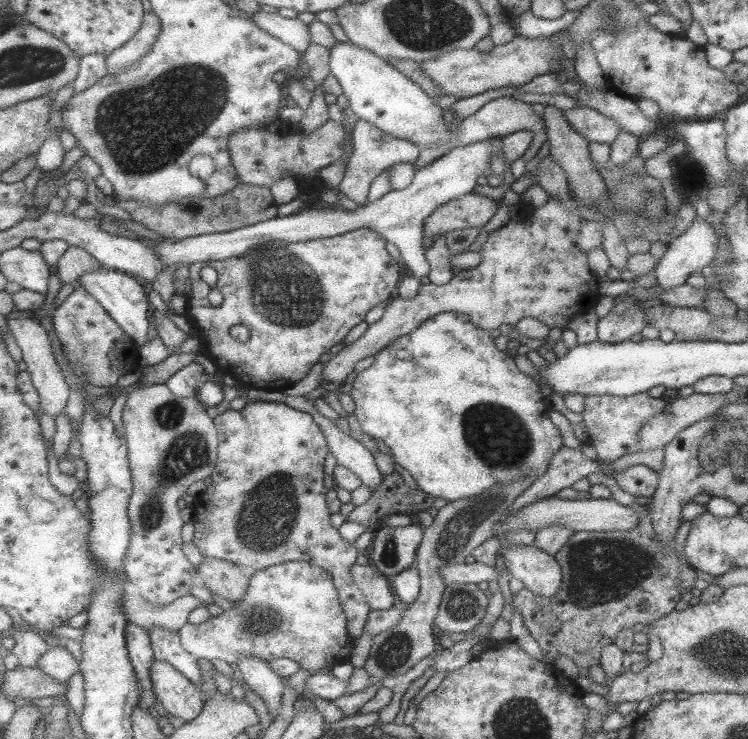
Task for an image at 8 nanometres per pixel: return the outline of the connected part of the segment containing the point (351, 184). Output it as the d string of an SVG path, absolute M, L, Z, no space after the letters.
M360 119L356 131L354 131L355 152L349 161L348 172L344 182L339 186L341 192L354 200L358 206L369 202L368 193L373 178L384 169L394 164L414 163L418 160L418 154L422 148L412 141L404 140L374 126L367 120Z

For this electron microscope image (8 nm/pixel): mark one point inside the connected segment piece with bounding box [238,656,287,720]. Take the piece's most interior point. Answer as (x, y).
(261, 677)

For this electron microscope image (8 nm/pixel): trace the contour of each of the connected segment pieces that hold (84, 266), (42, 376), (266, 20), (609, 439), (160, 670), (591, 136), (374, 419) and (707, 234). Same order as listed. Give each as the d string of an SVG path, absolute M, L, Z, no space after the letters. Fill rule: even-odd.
M78 246L70 247L56 267L59 270L59 277L66 284L75 284L78 279L90 272L108 268L87 249Z
M17 309L16 312L8 316L8 325L24 352L23 360L28 364L28 371L33 375L34 383L42 395L43 408L41 412L49 414L57 420L57 416L69 405L73 392L72 386L68 384L68 378L64 376L64 370L60 368L60 362L54 354L54 346L48 329L42 326L40 321L32 320L28 313L28 311Z
M260 11L253 19L260 28L266 29L272 35L279 37L287 44L299 48L302 53L312 46L312 31L309 24L296 18L286 18L280 13Z
M646 392L632 396L586 396L583 420L589 431L589 441L597 450L597 460L614 462L625 454L639 451L639 430L657 412L664 410L670 400L654 398Z
M156 658L151 675L155 696L164 704L168 714L182 717L186 723L203 715L207 702L205 692L176 665Z
M590 107L563 110L564 118L571 127L589 142L603 142L611 145L621 130L611 118Z
M444 312L430 320L426 320L411 333L397 338L376 354L375 361L367 370L361 372L353 384L352 396L356 402L356 416L363 432L371 437L379 438L392 450L396 464L406 468L413 476L416 484L427 494L455 501L474 496L490 488L496 483L513 483L524 477L542 476L548 468L552 455L562 446L563 440L558 427L548 417L548 408L540 391L538 382L526 374L522 374L514 363L514 355L508 350L499 350L494 343L490 331L472 324L470 316Z
M696 217L692 226L682 235L668 244L668 250L664 252L660 262L656 266L656 289L674 289L686 284L687 278L692 272L698 272L714 262L714 255L718 250L720 238L716 236L711 222L707 218Z

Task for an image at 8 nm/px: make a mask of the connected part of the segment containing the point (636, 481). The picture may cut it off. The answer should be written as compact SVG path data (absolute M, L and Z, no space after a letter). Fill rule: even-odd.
M632 465L621 471L606 471L605 474L613 476L620 488L635 497L651 497L659 485L659 473L654 472L654 470L646 465Z

